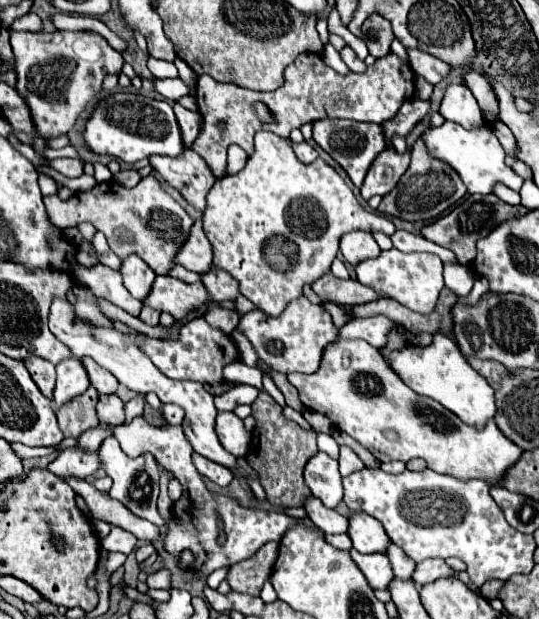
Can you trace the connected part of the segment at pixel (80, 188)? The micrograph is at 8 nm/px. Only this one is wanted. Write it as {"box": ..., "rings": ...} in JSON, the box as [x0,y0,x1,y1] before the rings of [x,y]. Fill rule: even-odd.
{"box":[36,166,97,193],"rings":[[[41,166],[41,168],[36,168],[36,170],[43,171],[46,174],[50,175],[57,181],[57,183],[60,186],[64,186],[71,189],[73,193],[88,191],[91,190],[95,185],[97,185],[97,181],[95,177],[91,175],[87,175],[85,173],[81,175],[81,177],[70,179],[68,177],[61,175],[61,173],[55,170],[53,172],[53,169],[49,167],[46,168],[44,166]]]}

